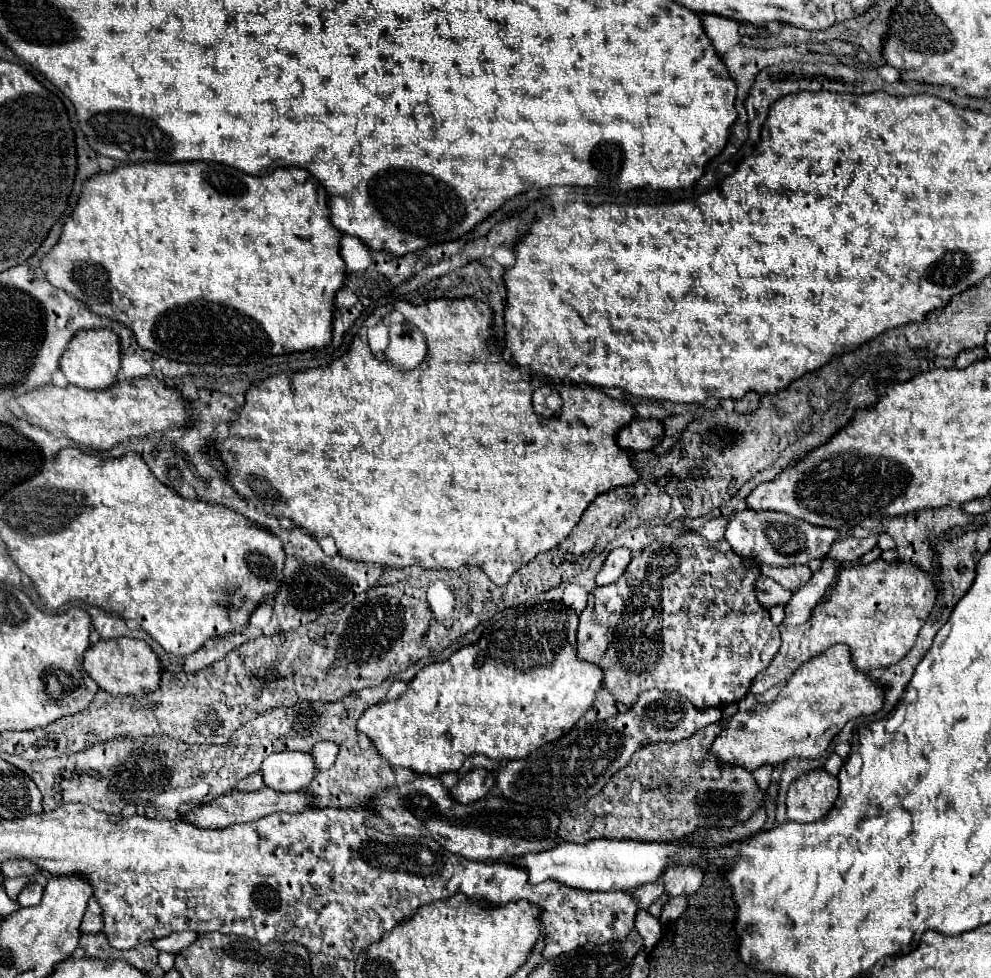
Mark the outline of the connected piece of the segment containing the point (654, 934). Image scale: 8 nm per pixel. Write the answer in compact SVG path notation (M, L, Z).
M640 910L636 918L636 930L644 938L644 946L650 950L660 938L662 924L658 922L658 918L648 918L648 910Z

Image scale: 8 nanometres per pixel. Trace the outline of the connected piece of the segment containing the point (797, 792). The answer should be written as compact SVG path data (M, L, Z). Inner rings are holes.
M824 768L810 770L788 788L786 814L794 822L814 822L830 812L838 798L840 782Z

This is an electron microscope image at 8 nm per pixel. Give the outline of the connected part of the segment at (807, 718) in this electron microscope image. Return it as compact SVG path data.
M838 644L820 654L818 658L806 662L806 666L798 668L770 706L754 702L752 694L742 698L740 710L726 722L726 728L722 728L722 736L716 738L710 750L714 750L722 762L738 764L742 768L748 768L750 772L762 764L776 766L778 762L784 762L788 758L818 758L824 754L832 738L844 728L848 720L866 714L876 714L882 710L882 704L884 704L882 686L854 666L852 652L846 644Z

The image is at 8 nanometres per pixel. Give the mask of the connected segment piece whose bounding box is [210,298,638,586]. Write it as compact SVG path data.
M440 298L440 300L428 300L428 302L420 304L420 306L408 304L408 306L410 306L410 312L408 312L410 316L404 316L404 318L408 318L410 324L414 324L414 326L420 328L420 332L422 332L424 338L426 338L428 354L426 354L424 362L422 362L418 368L402 370L400 366L388 362L386 349L380 354L373 354L368 345L366 332L369 328L378 325L381 321L388 326L390 341L390 324L394 324L394 322L399 324L398 318L386 318L386 312L390 305L391 304L386 304L377 307L376 310L373 311L364 321L359 333L354 337L354 342L350 344L348 352L342 354L338 360L330 362L330 360L332 360L330 356L332 356L338 348L334 348L332 352L326 352L326 346L320 348L320 350L310 350L310 352L296 352L296 354L290 354L290 362L288 362L288 364L296 364L296 370L270 376L270 378L266 378L266 380L262 380L262 382L258 382L258 384L254 384L254 386L250 386L250 388L246 390L246 394L244 394L244 396L246 396L246 402L244 402L244 406L242 406L240 412L238 412L238 420L230 424L230 434L228 434L228 438L226 438L226 440L216 440L216 442L212 444L212 450L210 450L210 452L212 452L214 456L218 456L218 460L226 466L226 480L228 480L228 484L240 494L242 500L250 502L252 506L256 506L256 508L260 508L260 510L264 510L266 514L272 514L272 516L276 516L276 518L282 518L282 516L284 516L284 518L290 518L294 526L306 530L306 532L308 532L312 538L316 538L316 540L320 540L320 538L334 538L336 548L338 548L338 554L344 556L344 558L348 558L348 560L370 562L370 564L388 566L388 568L406 568L406 566L412 566L412 564L420 564L422 568L450 568L450 570L456 570L456 568L460 568L460 566L464 566L464 564L474 564L474 566L480 566L480 568L490 576L490 580L492 580L494 584L504 586L504 584L510 580L510 574L514 574L516 570L520 570L522 566L526 566L534 556L538 556L538 554L542 554L542 552L548 552L548 550L552 550L554 546L562 544L562 542L568 538L570 530L578 524L582 512L588 508L588 504L590 504L598 494L608 492L608 490L618 488L618 486L628 486L628 484L632 484L632 482L638 480L638 472L630 466L630 454L616 446L616 434L618 434L618 430L620 430L622 426L626 426L626 422L630 422L632 416L634 416L634 408L632 408L630 404L624 404L622 400L614 400L614 398L606 396L606 394L604 394L602 390L598 390L598 388L582 388L582 386L574 386L574 384L558 384L556 388L558 388L558 392L560 392L560 396L562 396L562 402L564 402L564 404L562 404L562 414L560 414L560 418L550 418L550 420L538 418L538 416L534 414L534 410L532 410L532 392L534 392L534 388L540 386L538 378L532 376L532 374L522 372L518 364L512 361L506 362L506 360L500 356L500 350L494 350L494 346L492 346L492 342L490 342L490 336L492 336L492 332L490 332L492 310L490 310L488 304L484 304L482 300L474 300L474 298L460 298L460 300L446 300L446 298Z

